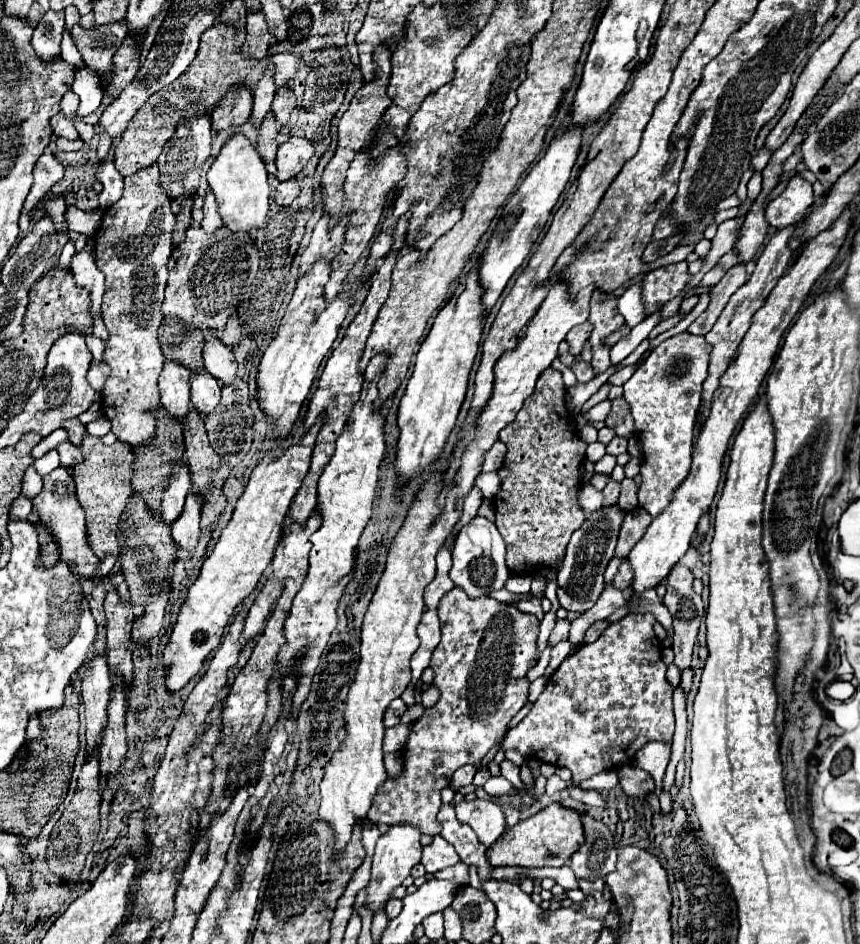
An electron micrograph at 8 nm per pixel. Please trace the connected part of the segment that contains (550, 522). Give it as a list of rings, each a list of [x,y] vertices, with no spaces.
[[[548,367],[538,377],[534,393],[524,401],[514,421],[500,431],[500,441],[506,443],[508,453],[504,465],[498,469],[500,489],[492,497],[492,503],[496,507],[496,527],[502,539],[506,541],[506,549],[508,549],[506,565],[516,575],[530,573],[540,565],[552,567],[554,563],[562,561],[570,535],[576,529],[580,529],[580,525],[586,519],[578,503],[578,491],[582,487],[580,467],[588,445],[578,437],[572,423],[574,423],[574,415],[566,407],[566,387],[562,383],[562,373]]]

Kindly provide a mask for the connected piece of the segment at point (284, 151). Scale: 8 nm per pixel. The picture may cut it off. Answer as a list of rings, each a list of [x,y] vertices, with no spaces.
[[[290,137],[286,143],[278,147],[276,153],[278,179],[288,181],[296,177],[312,155],[314,155],[314,145],[306,137]]]

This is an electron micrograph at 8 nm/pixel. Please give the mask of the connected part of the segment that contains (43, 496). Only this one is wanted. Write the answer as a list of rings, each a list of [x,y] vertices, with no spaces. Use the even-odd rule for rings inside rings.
[[[58,467],[52,473],[48,473],[44,477],[44,487],[42,491],[34,497],[32,501],[32,511],[36,511],[40,515],[40,523],[42,527],[54,537],[54,541],[58,543],[58,551],[60,551],[60,561],[64,561],[72,573],[76,577],[88,579],[92,577],[98,567],[100,567],[100,559],[92,553],[92,549],[88,547],[88,533],[86,533],[86,521],[84,521],[84,509],[82,505],[76,501],[76,493],[74,493],[74,479],[72,475],[64,469]]]

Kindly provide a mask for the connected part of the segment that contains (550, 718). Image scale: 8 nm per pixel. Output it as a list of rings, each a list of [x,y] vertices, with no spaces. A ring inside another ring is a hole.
[[[626,615],[606,627],[606,631],[594,643],[580,645],[568,655],[556,673],[550,677],[546,689],[540,693],[530,713],[502,739],[502,751],[516,749],[524,757],[538,759],[556,767],[568,767],[572,771],[574,785],[590,779],[602,771],[616,771],[620,765],[634,761],[636,753],[650,741],[672,745],[674,713],[672,691],[674,687],[666,679],[666,663],[662,661],[662,645],[654,635],[654,617]]]

